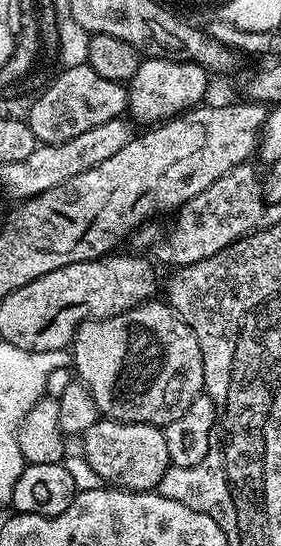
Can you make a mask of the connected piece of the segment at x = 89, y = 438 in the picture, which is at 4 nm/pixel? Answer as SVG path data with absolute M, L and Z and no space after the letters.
M101 420L94 424L82 436L84 442L84 458L88 466L100 478L105 478L107 485L121 490L135 490L137 492L152 492L162 480L162 476L169 468L168 453L166 452L166 436L163 429L150 426L147 422L114 422Z

